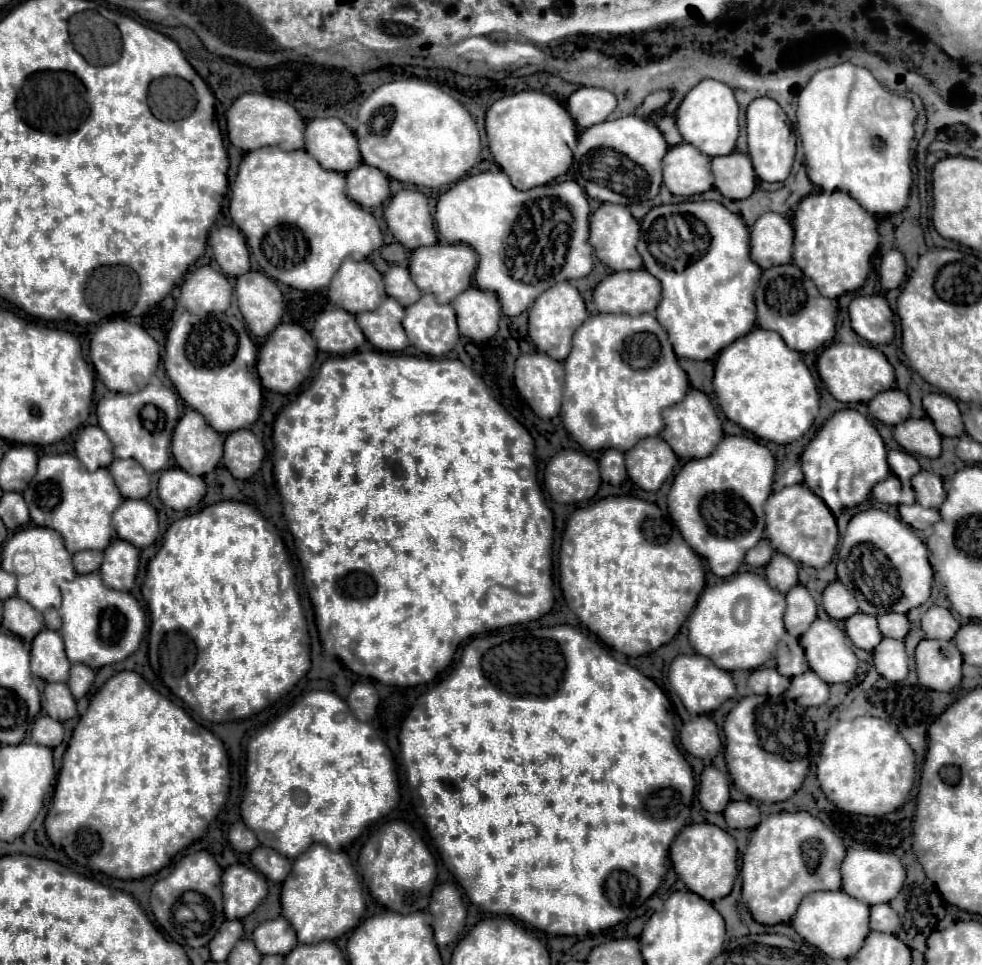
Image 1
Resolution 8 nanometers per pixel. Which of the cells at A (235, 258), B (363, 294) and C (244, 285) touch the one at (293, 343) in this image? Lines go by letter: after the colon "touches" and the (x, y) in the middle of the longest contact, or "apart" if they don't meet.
A: apart
B: apart
C: touches (273, 329)

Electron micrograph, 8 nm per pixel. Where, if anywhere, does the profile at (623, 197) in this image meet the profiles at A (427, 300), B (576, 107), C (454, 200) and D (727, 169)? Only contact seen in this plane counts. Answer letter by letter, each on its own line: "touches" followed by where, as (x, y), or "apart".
A: apart
B: touches (599, 123)
C: touches (580, 186)
D: apart

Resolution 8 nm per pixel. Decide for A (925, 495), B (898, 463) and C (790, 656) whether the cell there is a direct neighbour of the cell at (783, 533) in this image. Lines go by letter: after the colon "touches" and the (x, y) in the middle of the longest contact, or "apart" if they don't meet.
A: apart
B: apart
C: apart

